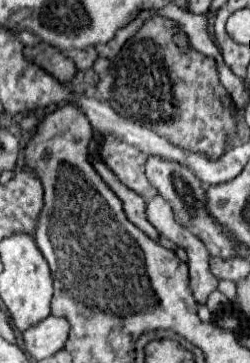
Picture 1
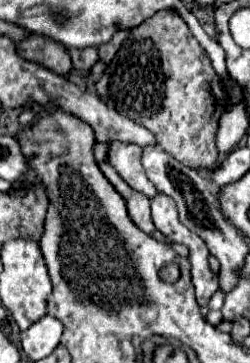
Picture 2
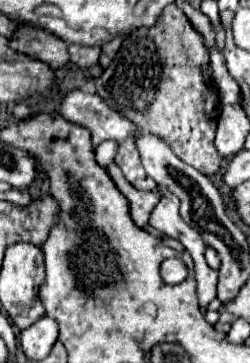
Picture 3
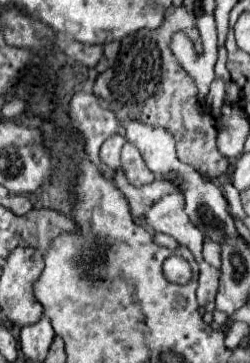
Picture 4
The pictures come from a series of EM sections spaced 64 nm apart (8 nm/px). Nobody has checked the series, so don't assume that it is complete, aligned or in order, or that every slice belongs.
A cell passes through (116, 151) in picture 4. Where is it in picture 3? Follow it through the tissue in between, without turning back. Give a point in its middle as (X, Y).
(105, 153)

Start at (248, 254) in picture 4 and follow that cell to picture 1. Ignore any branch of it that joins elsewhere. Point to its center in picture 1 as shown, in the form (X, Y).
(187, 197)

